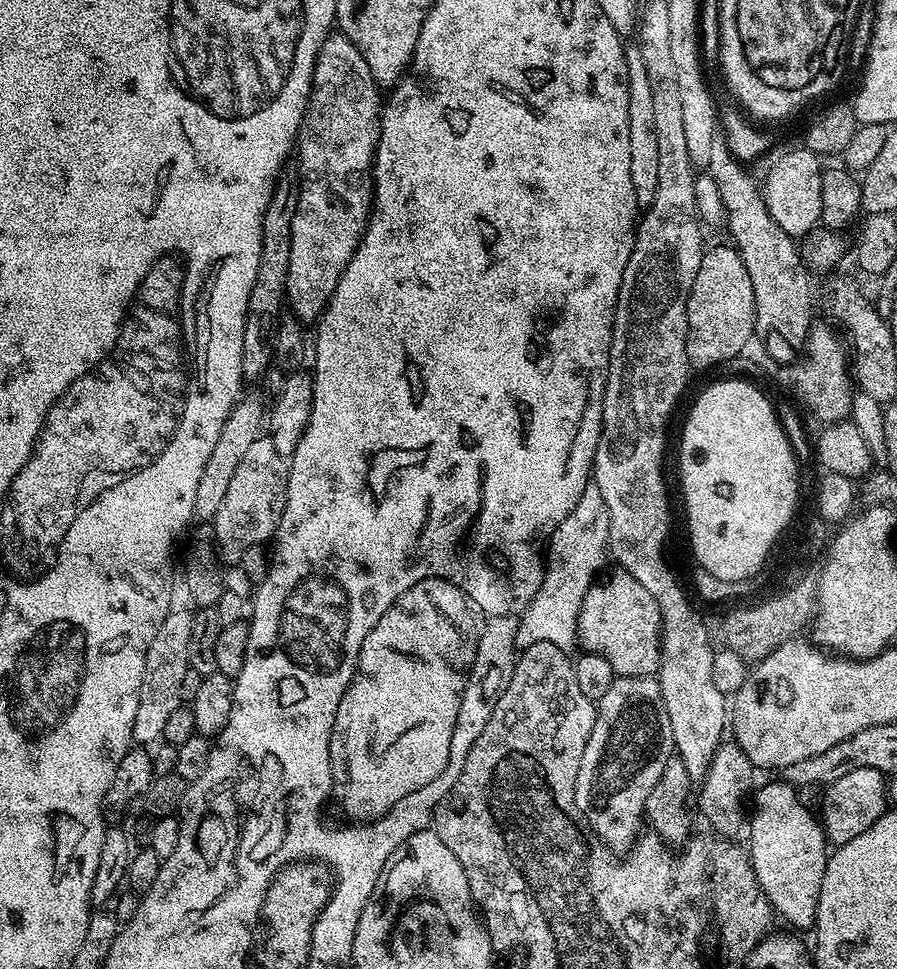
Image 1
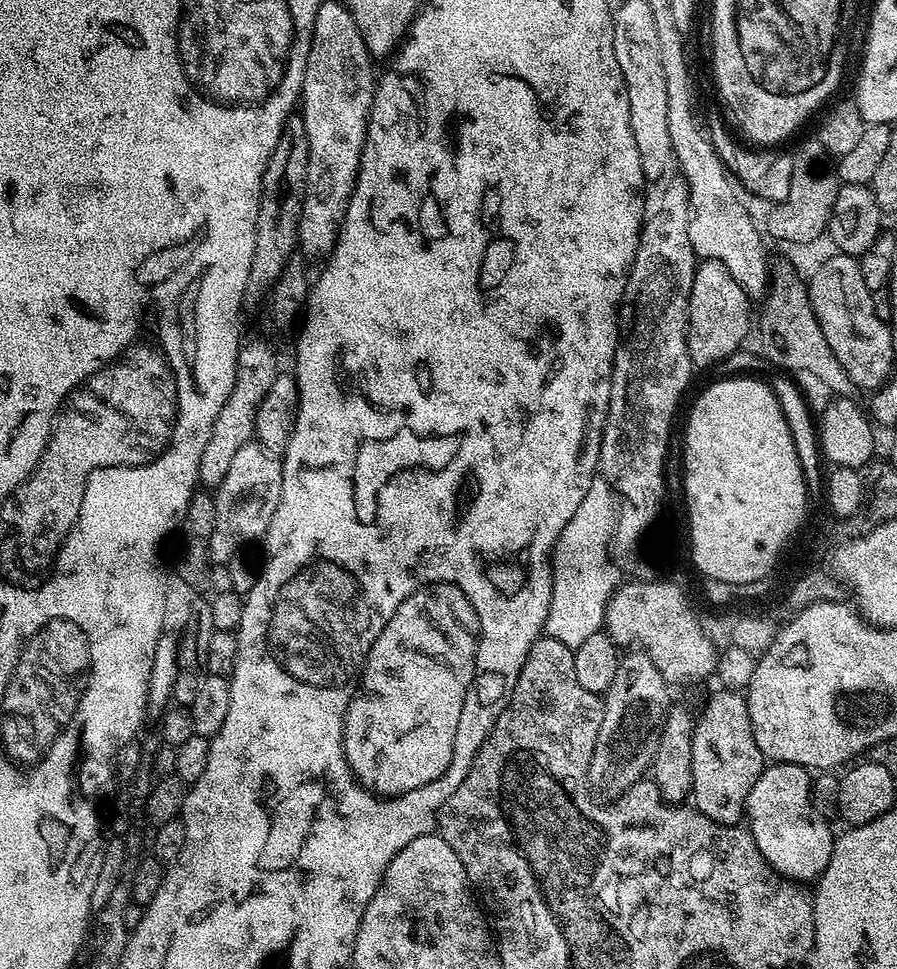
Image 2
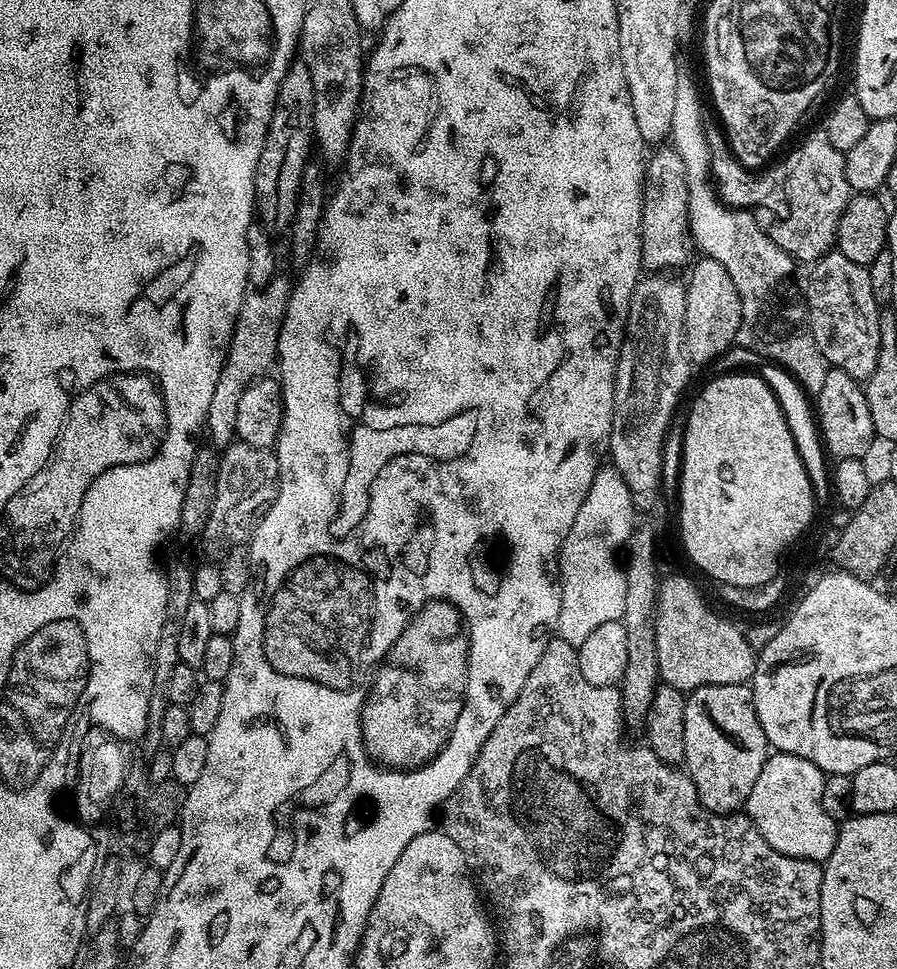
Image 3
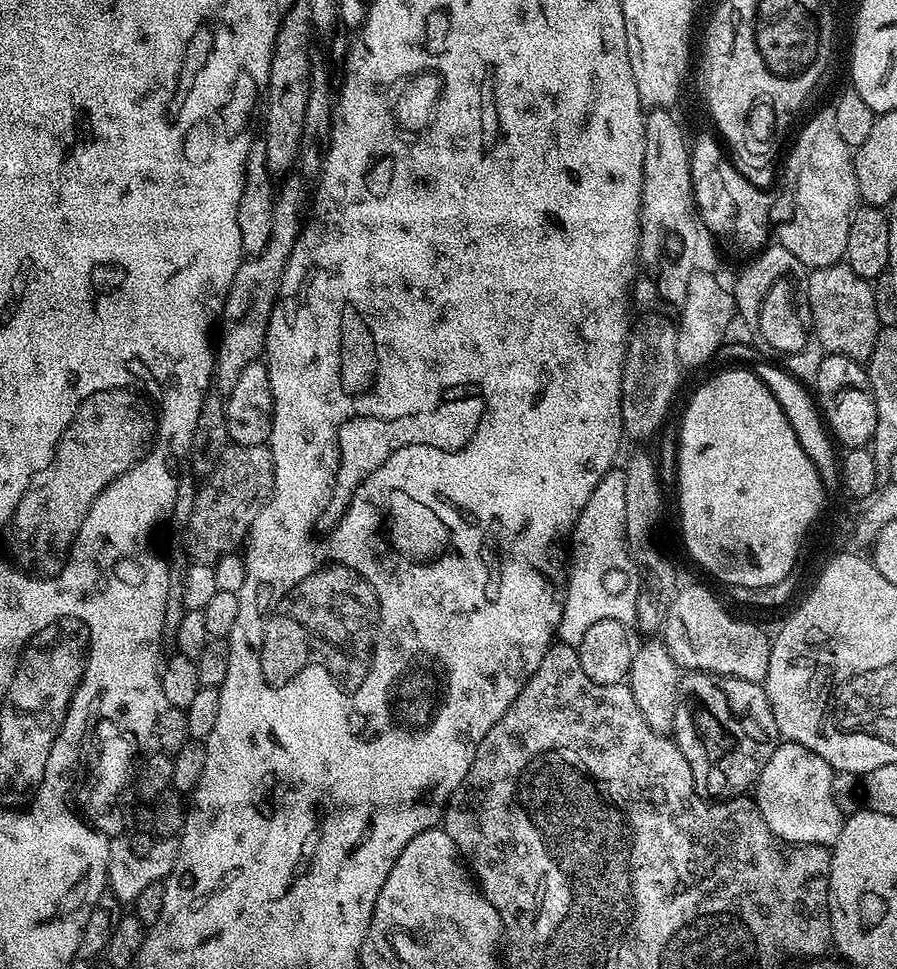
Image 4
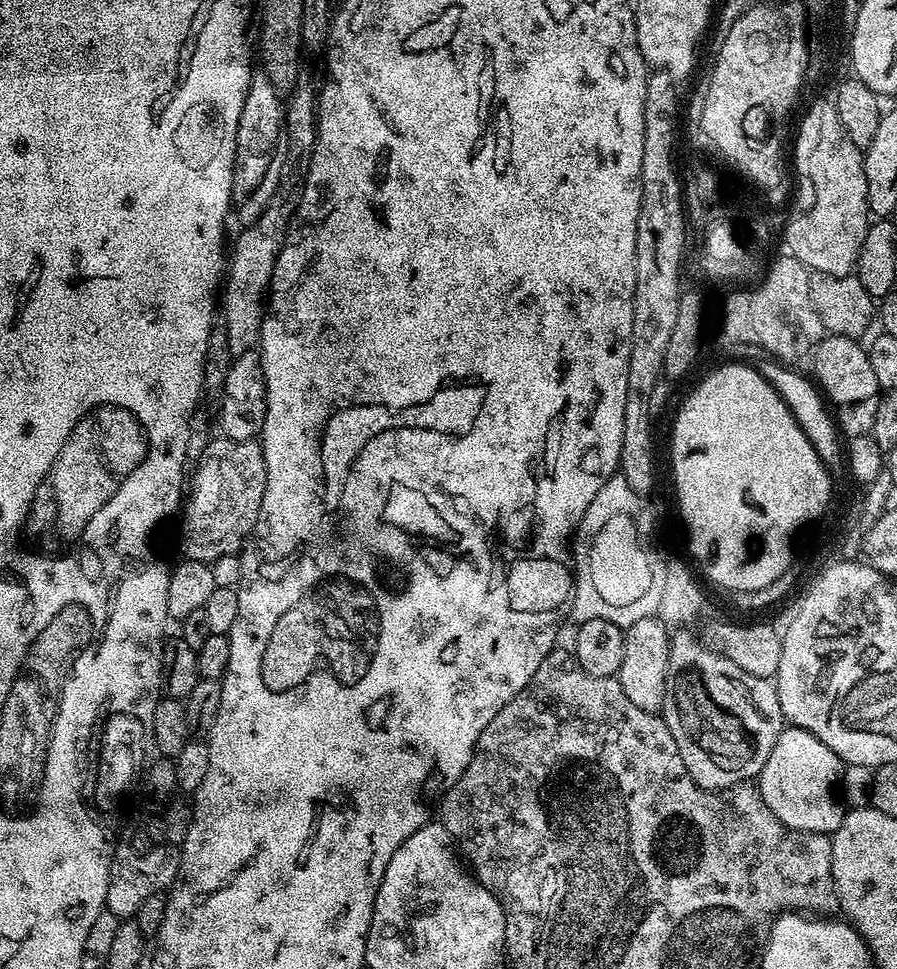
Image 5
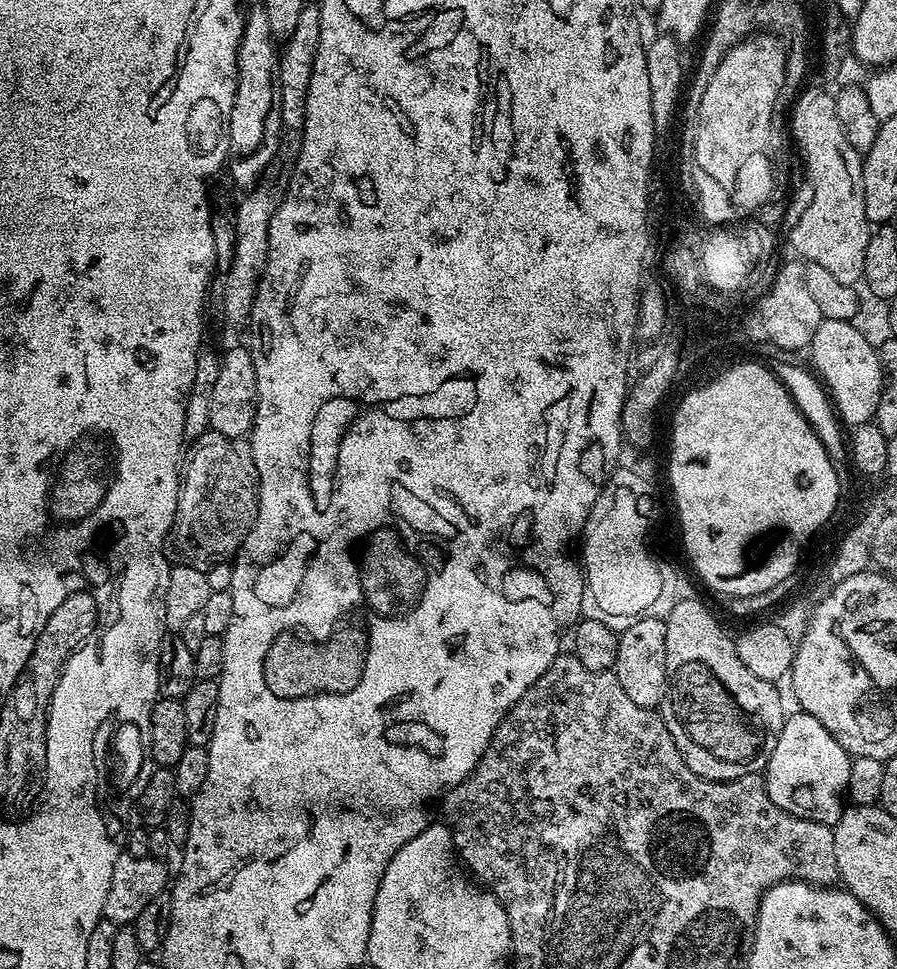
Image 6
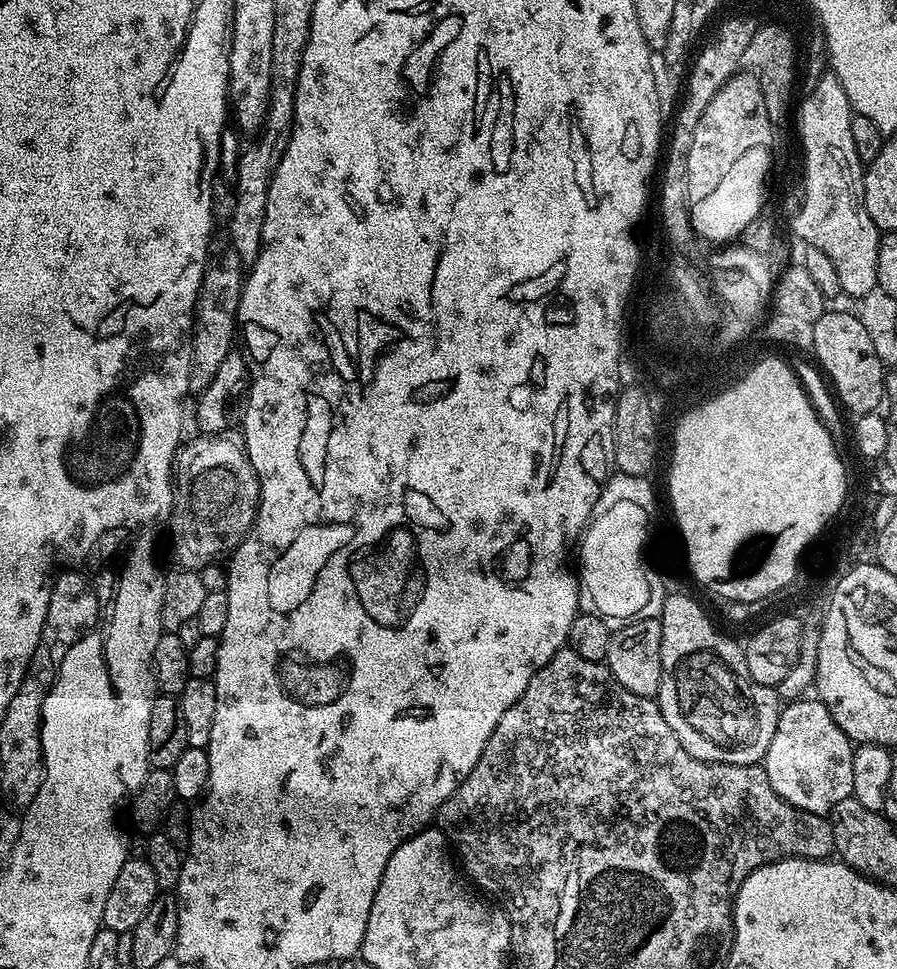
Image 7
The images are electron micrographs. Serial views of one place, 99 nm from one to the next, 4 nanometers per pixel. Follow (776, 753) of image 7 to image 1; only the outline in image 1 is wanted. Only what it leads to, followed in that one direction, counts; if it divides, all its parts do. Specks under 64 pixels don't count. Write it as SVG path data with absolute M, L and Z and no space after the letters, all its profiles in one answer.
M777 782L777 784L764 784L760 789L757 787L754 792L754 804L756 800L756 813L751 813L750 823L747 825L748 828L748 840L752 843L752 848L750 847L750 855L752 857L752 865L754 866L754 874L756 875L756 881L760 889L766 894L766 898L772 904L773 913L777 917L780 916L788 924L793 924L796 928L808 928L811 929L816 922L816 911L818 910L818 894L822 890L822 878L826 874L826 866L828 865L828 858L830 855L830 841L824 834L824 828L819 819L816 820L812 815L814 815L813 809L809 807L804 800L800 801L801 793L797 791L793 785L786 784L783 782Z

